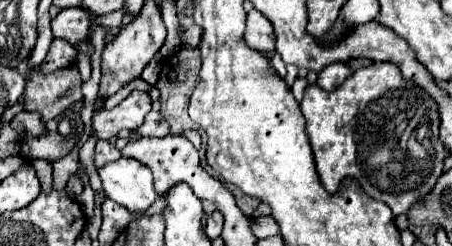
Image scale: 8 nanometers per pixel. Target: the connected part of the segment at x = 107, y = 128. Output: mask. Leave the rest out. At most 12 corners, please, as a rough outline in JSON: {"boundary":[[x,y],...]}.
{"boundary":[[135,89],[115,109],[93,113],[93,135],[113,139],[135,131],[151,97]]}

